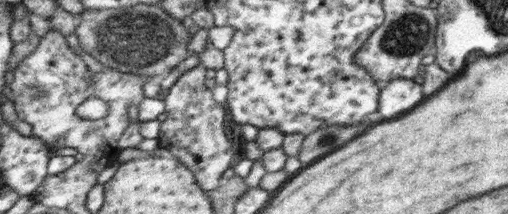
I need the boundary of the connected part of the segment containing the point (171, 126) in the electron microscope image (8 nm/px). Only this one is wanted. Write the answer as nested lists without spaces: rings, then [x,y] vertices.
[[[197,65],[189,71],[182,73],[168,91],[165,102],[167,105],[167,118],[162,123],[162,133],[160,133],[159,137],[160,143],[162,147],[171,152],[174,157],[181,160],[182,163],[185,163],[186,167],[192,169],[199,183],[202,185],[202,189],[209,195],[222,185],[220,179],[222,179],[224,173],[232,167],[232,161],[234,161],[232,153],[236,155],[236,151],[234,151],[232,140],[228,139],[226,133],[224,133],[226,109],[222,107],[222,103],[214,101],[212,91],[206,87],[206,68],[202,65]]]

